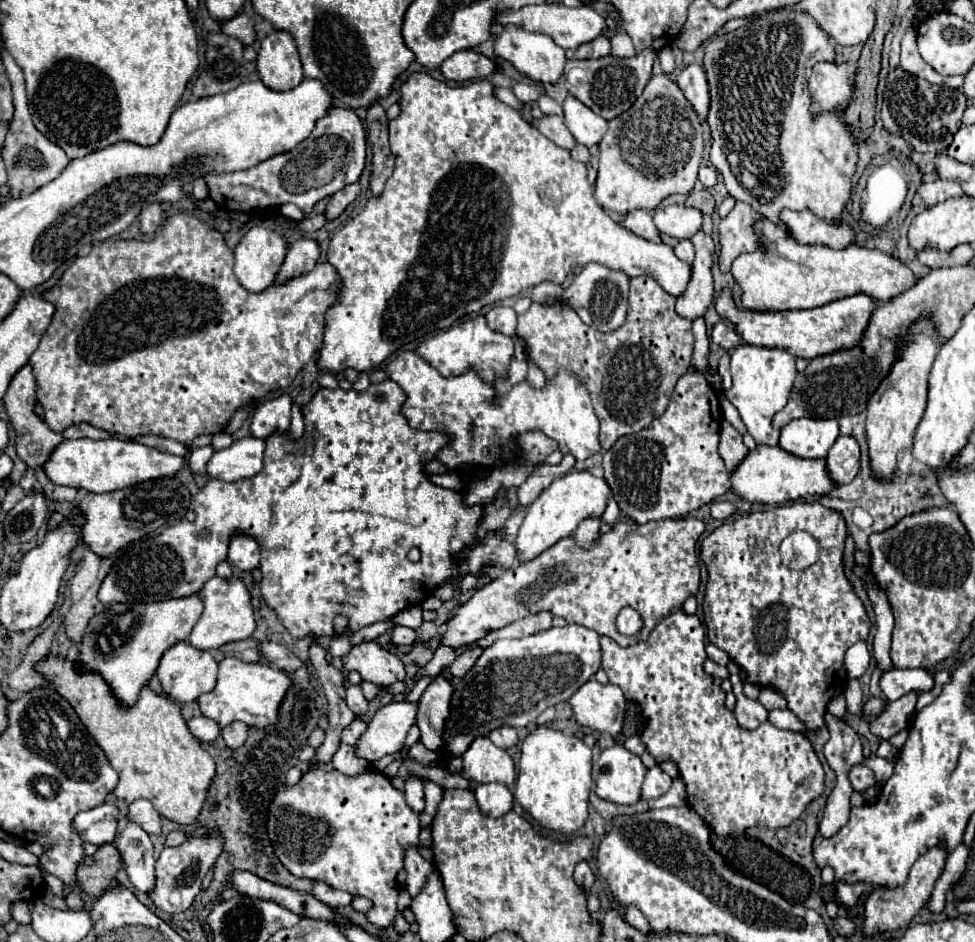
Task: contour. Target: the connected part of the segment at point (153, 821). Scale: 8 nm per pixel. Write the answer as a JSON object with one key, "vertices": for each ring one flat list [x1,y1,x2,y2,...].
{"vertices":[[137,799,129,803,127,819,135,821,139,827,143,827,151,835,161,835,161,815,155,811,149,799]]}

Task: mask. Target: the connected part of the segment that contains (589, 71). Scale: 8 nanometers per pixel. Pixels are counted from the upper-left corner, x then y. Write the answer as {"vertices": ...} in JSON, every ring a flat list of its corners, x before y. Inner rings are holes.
{"vertices":[[645,49,639,55,629,57,629,59,615,59,611,55,601,57,601,59,583,59,583,61,571,59,565,65,565,75,571,69,583,69,585,81,581,81,577,85,565,81,565,87,569,89,569,93,573,97,577,97,581,103,585,103,593,113,597,113,609,121,609,119,621,115,623,111,627,111,635,103,635,99,643,93,647,81,651,79,653,59,655,59,655,51,651,51,651,49]]}

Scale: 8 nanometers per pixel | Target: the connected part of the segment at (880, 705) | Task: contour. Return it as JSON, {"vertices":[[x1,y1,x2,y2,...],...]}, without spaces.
{"vertices":[[871,697,871,699,863,705,863,713,865,713,865,717,875,717,875,715,879,715,879,713,885,709,885,705,887,705,885,699]]}

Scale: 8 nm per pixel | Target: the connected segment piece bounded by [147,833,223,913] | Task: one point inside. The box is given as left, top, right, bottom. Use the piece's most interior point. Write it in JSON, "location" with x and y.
{"location":[179,871]}

